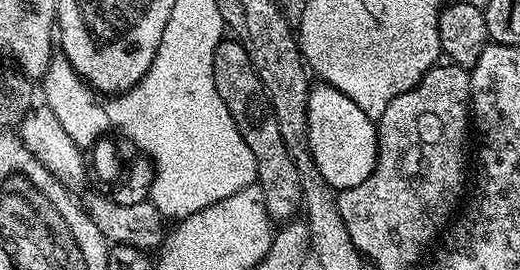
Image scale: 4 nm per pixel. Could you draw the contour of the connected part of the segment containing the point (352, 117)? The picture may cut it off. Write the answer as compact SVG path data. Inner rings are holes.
M311 86L307 97L307 145L310 148L312 161L315 162L324 181L329 187L333 187L335 192L340 192L360 185L360 181L368 181L378 156L378 128L375 120L367 111L360 109L356 101L340 93L336 87L320 86L322 87Z

